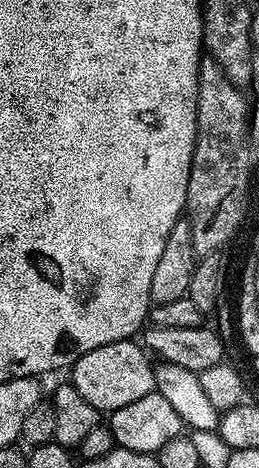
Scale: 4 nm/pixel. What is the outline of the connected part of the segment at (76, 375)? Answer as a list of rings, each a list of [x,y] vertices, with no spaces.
[[[123,339],[110,345],[98,345],[98,349],[90,349],[90,353],[72,364],[70,385],[78,389],[83,400],[94,405],[94,409],[101,413],[117,411],[122,409],[122,405],[130,405],[130,401],[138,401],[138,397],[146,397],[156,390],[158,376],[148,364],[149,356],[145,348],[141,344],[140,347],[132,339]]]

